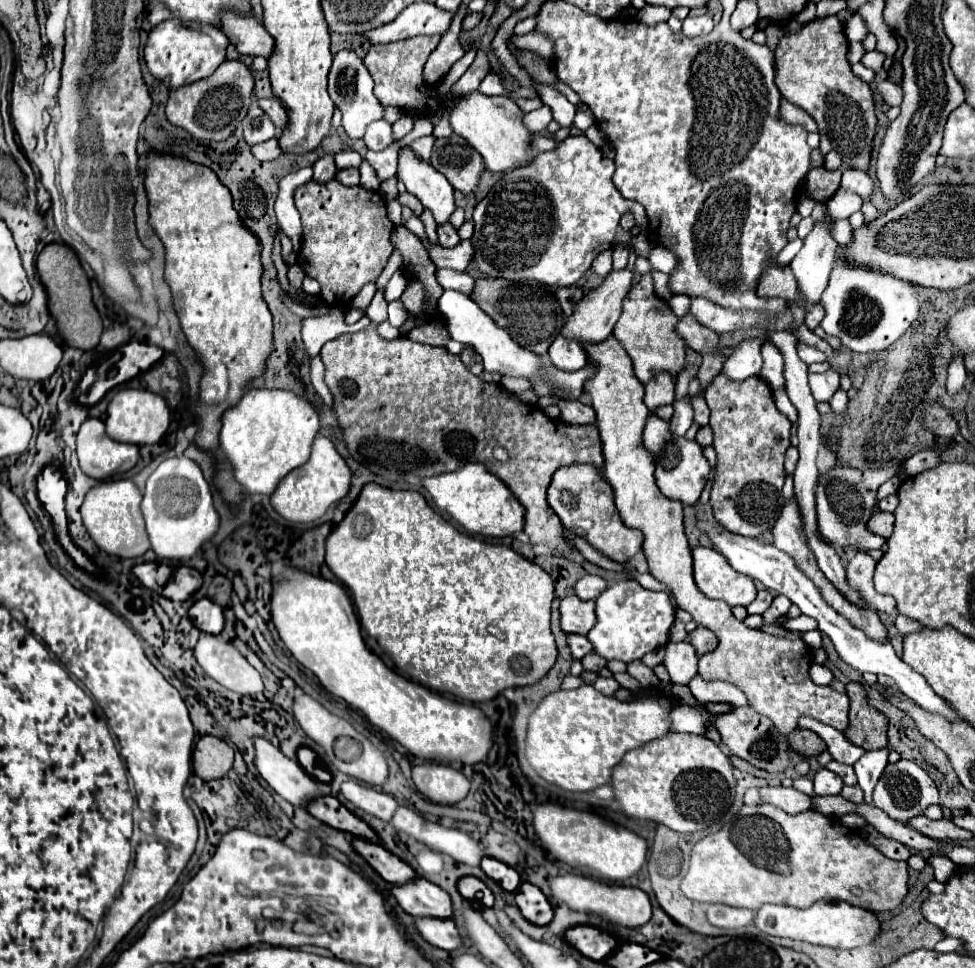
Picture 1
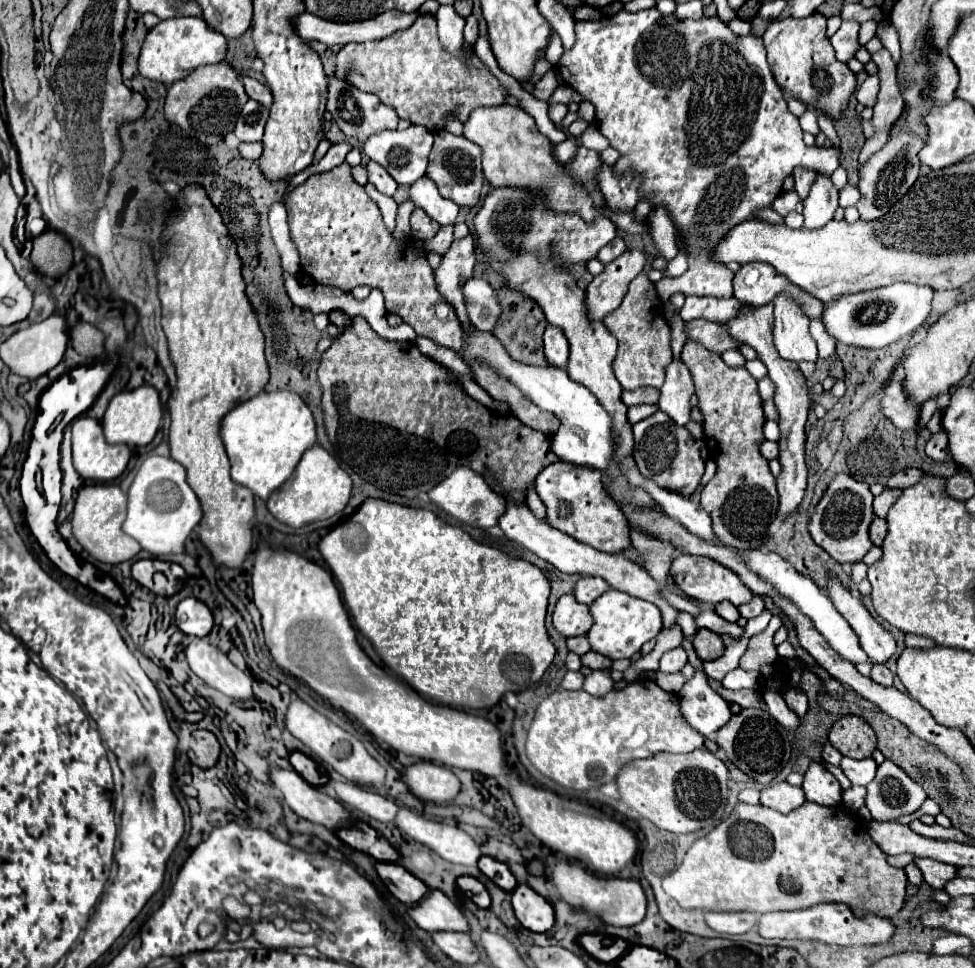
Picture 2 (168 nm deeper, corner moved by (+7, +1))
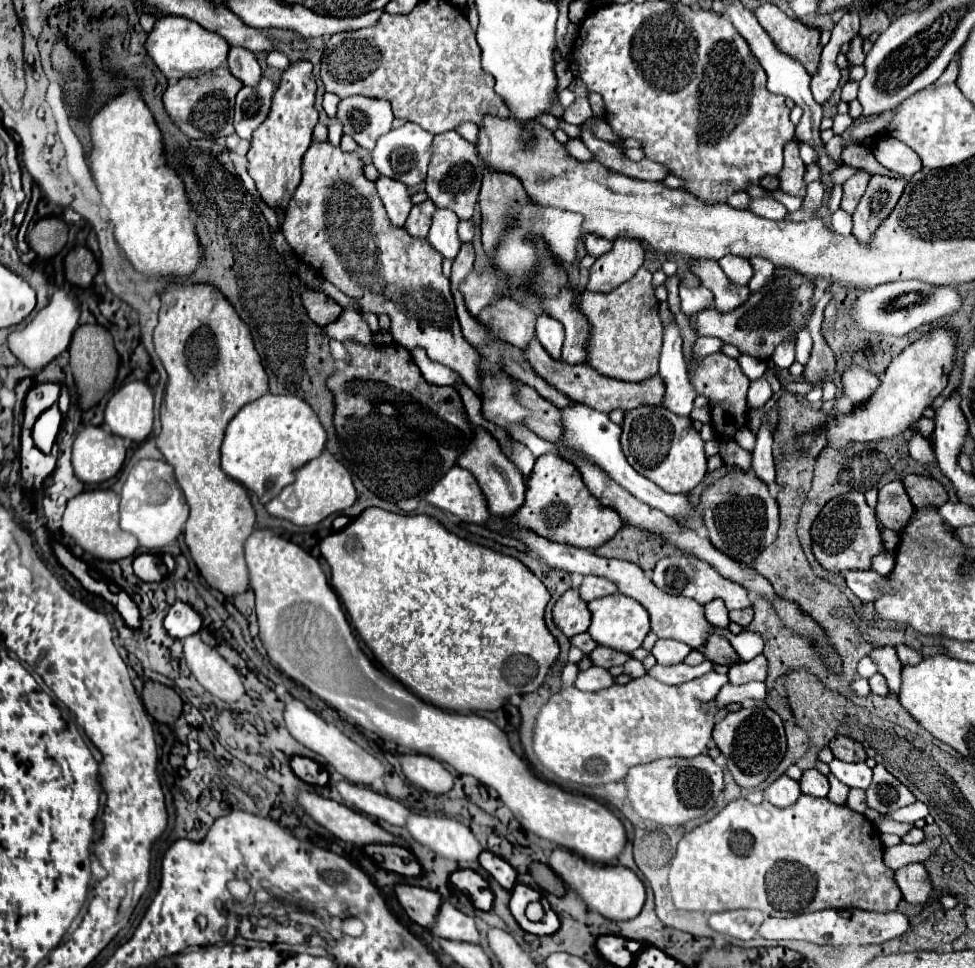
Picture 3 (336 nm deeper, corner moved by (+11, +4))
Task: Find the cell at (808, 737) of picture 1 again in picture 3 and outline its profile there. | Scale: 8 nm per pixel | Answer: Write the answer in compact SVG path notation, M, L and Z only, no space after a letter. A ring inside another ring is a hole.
M836 735L830 741L830 749L834 753L836 759L848 761L848 763L856 763L856 761L866 761L866 751L860 743L856 743L854 739L848 739L846 735Z

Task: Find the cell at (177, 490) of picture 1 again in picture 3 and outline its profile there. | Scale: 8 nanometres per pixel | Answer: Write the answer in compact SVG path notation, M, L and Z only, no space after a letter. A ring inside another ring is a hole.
M140 459L120 493L120 527L122 531L132 533L138 543L150 551L162 549L166 545L176 543L178 535L184 529L184 523L188 521L190 507L186 503L186 497L182 489L178 487L174 479L174 467L170 467L166 461L154 461L154 459Z

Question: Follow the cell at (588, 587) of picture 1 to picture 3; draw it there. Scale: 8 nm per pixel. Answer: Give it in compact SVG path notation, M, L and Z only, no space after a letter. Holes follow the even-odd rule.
M584 577L582 585L580 585L580 599L584 599L586 603L588 601L594 601L598 597L604 597L604 595L612 595L616 593L616 585L604 577Z

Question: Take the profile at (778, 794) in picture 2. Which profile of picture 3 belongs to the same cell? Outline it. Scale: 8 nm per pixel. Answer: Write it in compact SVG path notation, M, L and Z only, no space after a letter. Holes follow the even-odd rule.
M782 775L778 777L774 783L770 783L764 789L764 801L776 805L776 807L788 807L792 803L796 803L796 799L802 795L798 781Z

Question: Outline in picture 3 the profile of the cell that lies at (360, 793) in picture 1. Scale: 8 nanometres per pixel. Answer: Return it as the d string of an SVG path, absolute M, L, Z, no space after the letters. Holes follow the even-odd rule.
M340 781L336 789L350 807L354 807L356 811L364 815L370 815L370 817L376 817L376 819L382 819L400 827L406 823L406 817L410 811L388 795L380 795L364 785L354 785L350 781Z

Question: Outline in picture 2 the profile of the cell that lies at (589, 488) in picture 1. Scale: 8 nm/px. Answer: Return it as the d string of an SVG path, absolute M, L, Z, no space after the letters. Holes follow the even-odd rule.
M554 462L536 476L534 486L546 506L546 522L552 528L600 552L616 554L630 546L630 528L624 514L620 514L620 506L616 506L616 502L606 494L600 476L600 470Z

